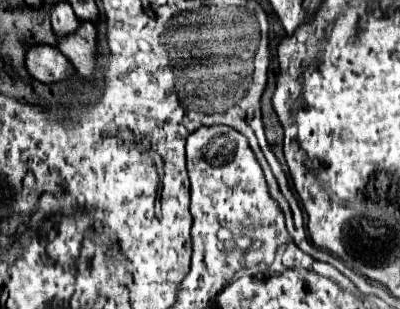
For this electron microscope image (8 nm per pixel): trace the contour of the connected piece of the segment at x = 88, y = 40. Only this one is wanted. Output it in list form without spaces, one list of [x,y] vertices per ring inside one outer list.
[[[81,23],[77,33],[59,39],[57,49],[73,63],[73,67],[83,79],[93,81],[97,57],[97,31],[91,23]]]

